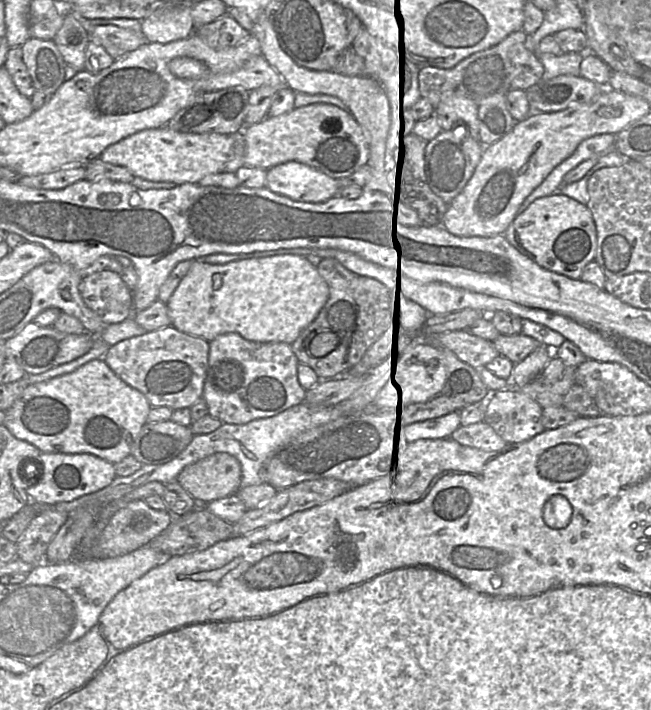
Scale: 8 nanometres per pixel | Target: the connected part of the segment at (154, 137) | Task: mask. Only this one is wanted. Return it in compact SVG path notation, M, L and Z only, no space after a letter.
M165 125L132 134L108 146L99 158L103 162L127 168L135 177L179 185L198 183L207 175L220 173L230 159L244 158L245 152L246 144L241 133L183 133Z

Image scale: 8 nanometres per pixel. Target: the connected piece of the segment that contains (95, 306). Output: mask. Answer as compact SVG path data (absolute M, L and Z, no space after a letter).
M104 269L86 274L81 283L84 303L106 324L122 322L132 316L132 290L120 274Z

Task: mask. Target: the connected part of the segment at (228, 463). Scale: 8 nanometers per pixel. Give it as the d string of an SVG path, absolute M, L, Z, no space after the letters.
M218 452L185 467L176 481L199 504L205 505L241 488L241 465L234 456Z

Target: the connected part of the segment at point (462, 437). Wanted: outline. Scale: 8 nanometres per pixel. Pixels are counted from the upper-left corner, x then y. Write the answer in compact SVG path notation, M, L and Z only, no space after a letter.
M485 421L459 427L451 436L462 445L486 452L501 451L508 443Z

